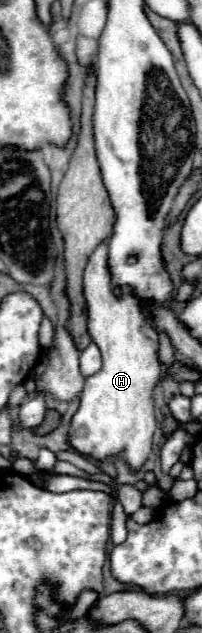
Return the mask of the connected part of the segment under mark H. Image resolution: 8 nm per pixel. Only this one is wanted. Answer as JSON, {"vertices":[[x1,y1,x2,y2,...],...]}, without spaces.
{"vertices":[[108,243,98,245,92,257,88,259,88,267,84,271,84,299,88,307,88,335,98,345,102,353,102,369,86,379,84,391,80,395,80,407,70,421,68,445,82,455,88,455,100,463,110,459,122,459,130,471,140,471,152,451,152,435,156,429,154,419,154,387,160,381,160,359,158,359,158,333,154,331,148,311,134,297,132,289,122,289,120,295,112,293,110,277,108,277]]}

